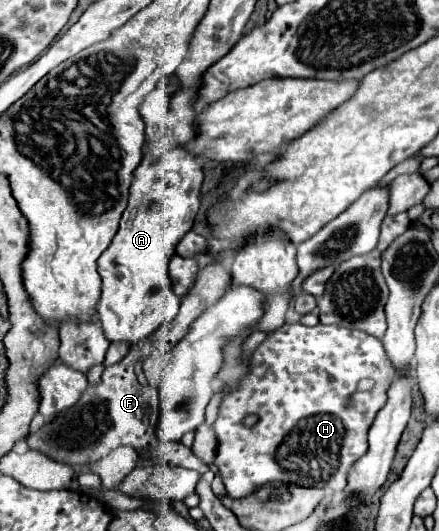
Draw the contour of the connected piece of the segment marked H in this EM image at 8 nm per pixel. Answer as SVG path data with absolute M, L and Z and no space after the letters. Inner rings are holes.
M299 322L285 324L267 334L251 354L249 366L249 374L221 402L219 418L215 422L219 440L215 466L221 472L227 494L243 498L265 482L291 482L297 486L323 488L331 494L341 492L345 488L347 470L367 452L367 430L387 402L387 388L395 378L395 368L391 366L381 340L343 326L317 324L309 328ZM249 414L259 418L255 426L243 424Z

